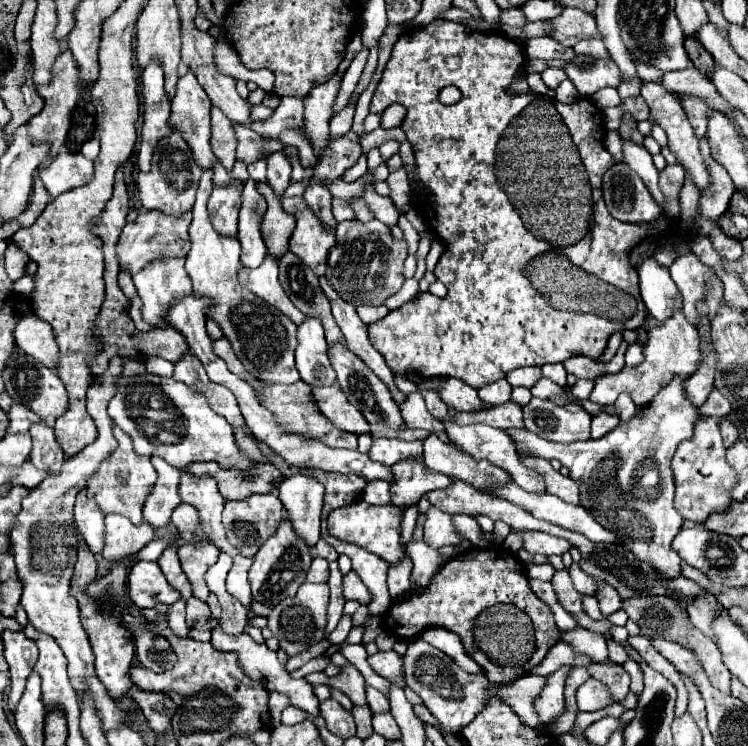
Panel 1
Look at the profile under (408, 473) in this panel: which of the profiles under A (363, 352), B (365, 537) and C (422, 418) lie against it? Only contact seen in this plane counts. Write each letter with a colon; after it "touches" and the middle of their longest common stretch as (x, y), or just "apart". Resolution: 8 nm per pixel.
A: apart
B: touches (397, 506)
C: apart

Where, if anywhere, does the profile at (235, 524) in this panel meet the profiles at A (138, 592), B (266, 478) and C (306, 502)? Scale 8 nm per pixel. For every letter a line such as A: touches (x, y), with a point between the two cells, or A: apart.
A: apart
B: touches (249, 495)
C: touches (282, 505)

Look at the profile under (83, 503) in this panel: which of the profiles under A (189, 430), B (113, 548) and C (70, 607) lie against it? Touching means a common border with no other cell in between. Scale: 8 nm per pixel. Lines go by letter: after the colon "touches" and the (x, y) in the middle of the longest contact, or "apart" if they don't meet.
A: apart
B: touches (104, 535)
C: touches (75, 499)

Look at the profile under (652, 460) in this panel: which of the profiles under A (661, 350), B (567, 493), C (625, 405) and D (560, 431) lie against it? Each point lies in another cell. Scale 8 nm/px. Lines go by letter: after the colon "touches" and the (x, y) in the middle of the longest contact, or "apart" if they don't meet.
A: touches (661, 389)
B: touches (579, 487)
C: touches (630, 418)
D: touches (554, 441)

